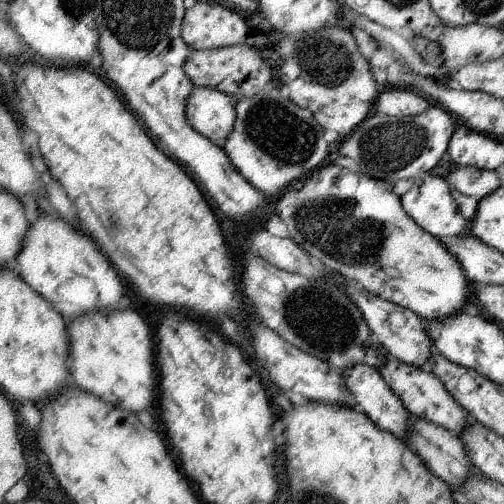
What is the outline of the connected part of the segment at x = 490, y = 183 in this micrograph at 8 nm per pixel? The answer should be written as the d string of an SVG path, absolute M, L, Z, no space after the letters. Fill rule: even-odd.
M459 166L449 174L449 180L462 194L474 197L477 200L486 198L492 194L500 185L500 178L496 171L480 170L474 167Z

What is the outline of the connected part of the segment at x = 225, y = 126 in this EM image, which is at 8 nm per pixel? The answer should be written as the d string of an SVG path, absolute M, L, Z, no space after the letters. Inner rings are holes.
M194 85L187 101L188 124L224 148L236 123L235 98L208 86Z

